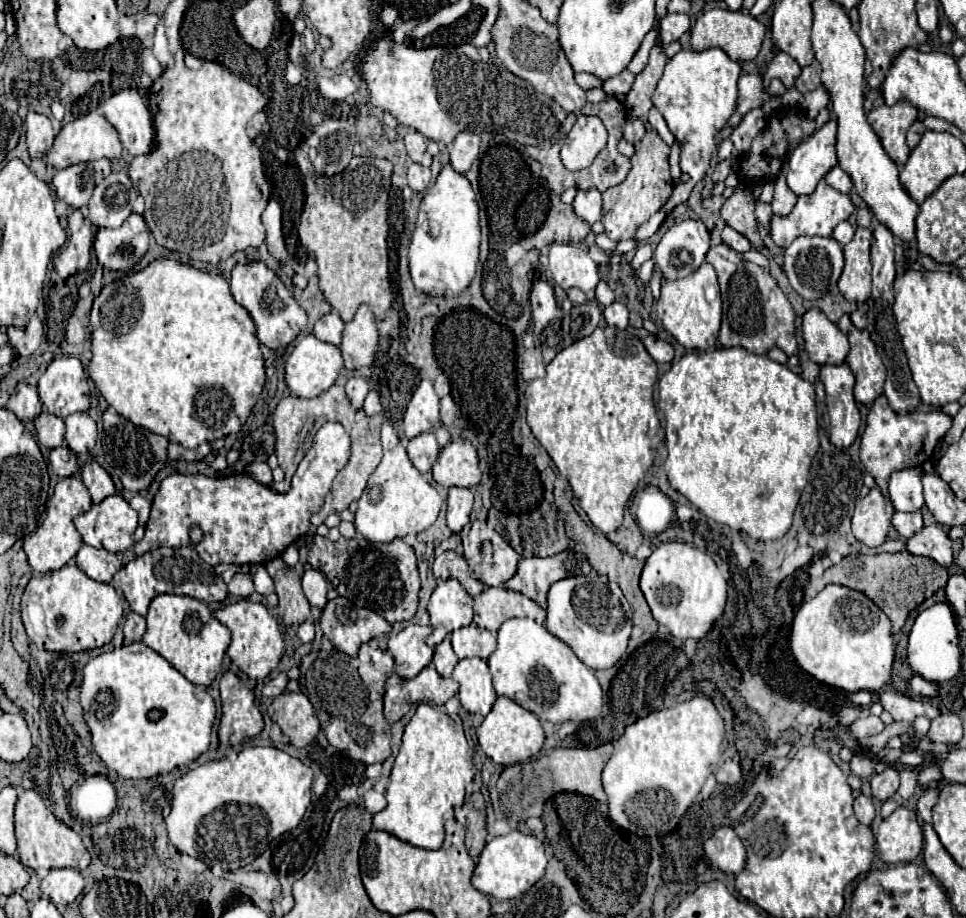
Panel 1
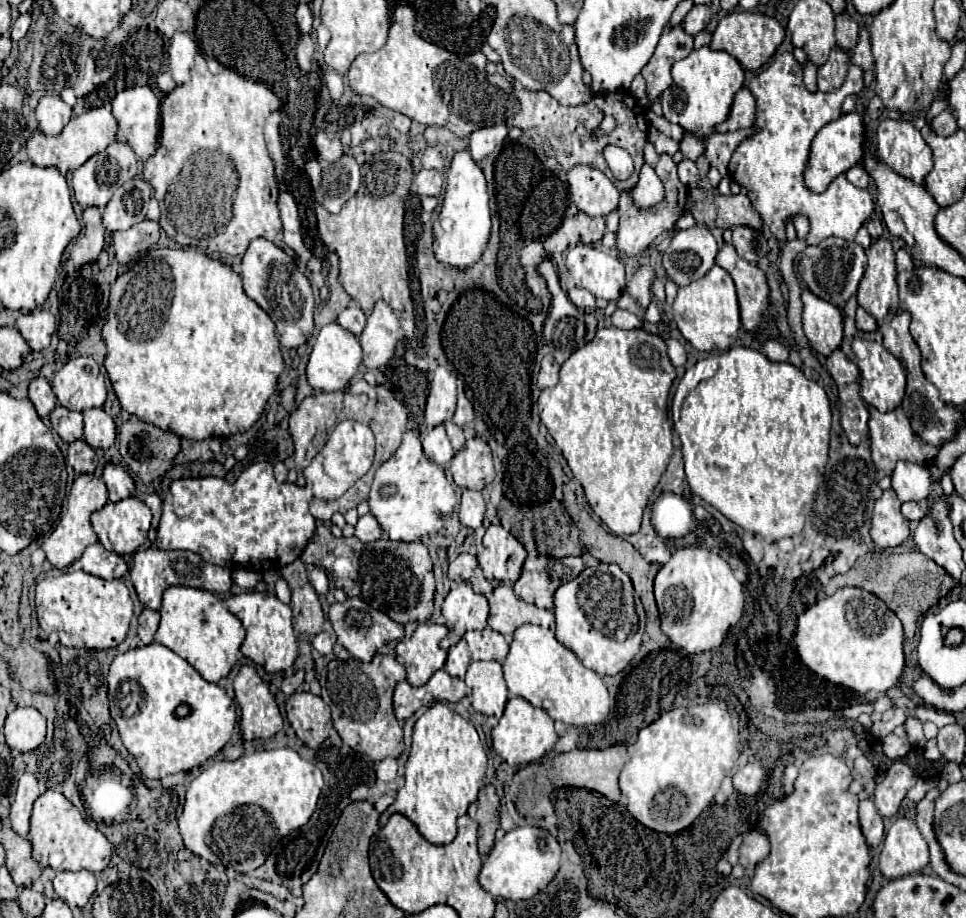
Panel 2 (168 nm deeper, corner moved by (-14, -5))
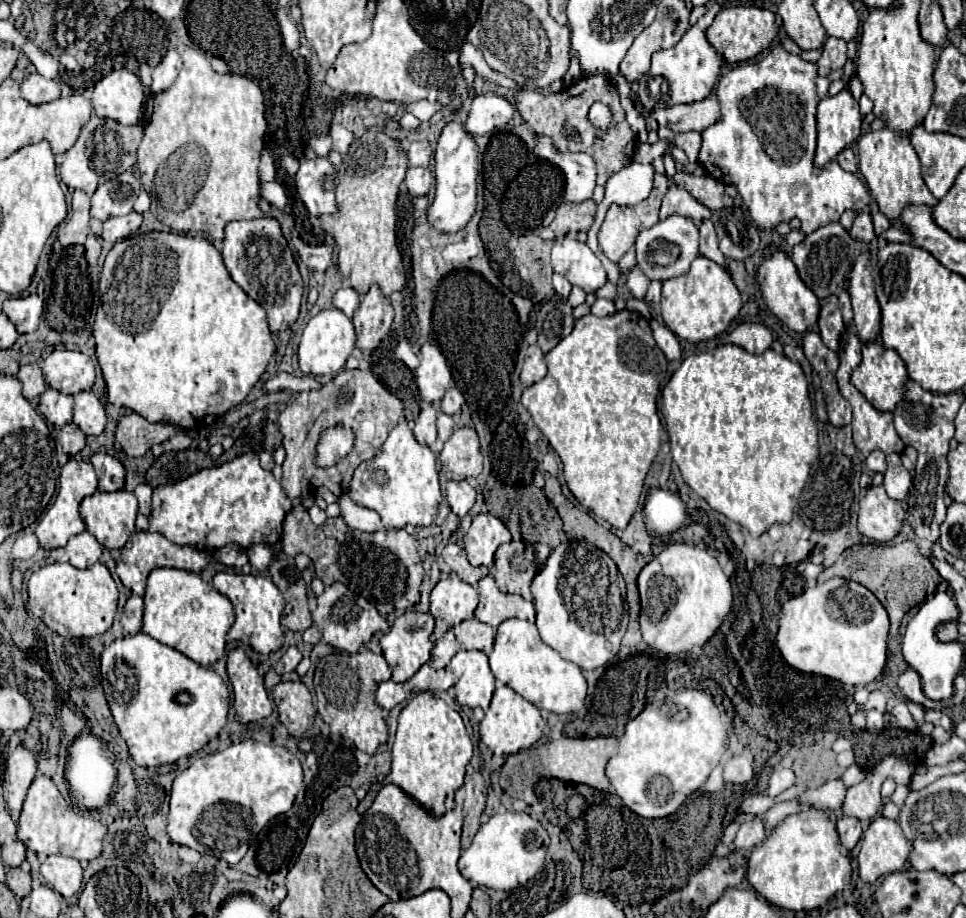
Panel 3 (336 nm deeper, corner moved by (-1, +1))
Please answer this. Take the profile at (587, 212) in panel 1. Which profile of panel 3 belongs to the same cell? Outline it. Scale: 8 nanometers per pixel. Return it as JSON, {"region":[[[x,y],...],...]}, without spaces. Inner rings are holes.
{"region":[[[536,136],[538,142],[538,156],[556,164],[566,176],[566,200],[570,202],[584,202],[592,198],[596,188],[596,166],[588,154],[574,154],[562,152],[554,148],[550,136]]]}

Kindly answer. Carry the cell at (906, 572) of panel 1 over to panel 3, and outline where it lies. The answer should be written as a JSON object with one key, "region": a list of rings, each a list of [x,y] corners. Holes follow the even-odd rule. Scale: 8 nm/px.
{"region":[[[904,540],[902,544],[896,544],[896,546],[882,546],[882,544],[852,546],[852,548],[844,550],[842,556],[818,576],[818,582],[822,584],[834,576],[860,582],[866,588],[870,584],[878,584],[878,588],[874,588],[870,592],[882,602],[882,606],[890,614],[890,638],[894,638],[898,634],[902,616],[911,608],[920,606],[926,599],[931,598],[942,582],[942,576],[934,568],[932,560],[928,556],[922,556],[922,552],[914,540]]]}

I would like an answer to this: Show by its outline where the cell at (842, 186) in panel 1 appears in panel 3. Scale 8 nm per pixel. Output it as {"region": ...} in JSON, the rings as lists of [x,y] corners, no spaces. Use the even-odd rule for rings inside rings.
{"region":[[[844,148],[844,150],[836,156],[836,160],[838,160],[838,164],[840,164],[844,170],[848,170],[848,172],[856,172],[856,170],[858,170],[858,160],[856,160],[852,148]]]}

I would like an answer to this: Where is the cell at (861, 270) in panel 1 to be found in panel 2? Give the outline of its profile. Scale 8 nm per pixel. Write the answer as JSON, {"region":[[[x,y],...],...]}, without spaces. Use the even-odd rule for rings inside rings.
{"region":[[[877,238],[867,248],[867,270],[859,282],[857,302],[879,324],[885,314],[897,308],[897,282],[895,282],[895,249],[891,240]]]}

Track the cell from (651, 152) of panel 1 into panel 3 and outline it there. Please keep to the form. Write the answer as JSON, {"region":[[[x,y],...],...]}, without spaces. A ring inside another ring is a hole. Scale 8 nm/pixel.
{"region":[[[656,172],[656,174],[654,174],[654,186],[652,186],[650,196],[648,196],[646,200],[642,200],[642,202],[636,204],[636,206],[616,206],[616,204],[612,204],[612,206],[608,208],[606,218],[604,218],[604,222],[602,222],[600,230],[598,230],[598,246],[600,246],[600,250],[606,254],[606,258],[610,258],[612,262],[618,262],[618,260],[634,246],[638,232],[640,232],[642,228],[650,228],[650,226],[654,226],[654,224],[658,222],[658,210],[660,210],[660,202],[662,202],[662,198],[664,198],[666,190],[668,190],[668,180],[666,180],[666,176]]]}

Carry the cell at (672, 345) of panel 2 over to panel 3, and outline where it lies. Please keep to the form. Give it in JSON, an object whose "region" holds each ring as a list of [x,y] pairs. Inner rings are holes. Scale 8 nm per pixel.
{"region":[[[652,318],[652,320],[650,320],[650,326],[652,326],[652,330],[654,330],[654,340],[656,340],[656,344],[660,346],[660,350],[666,354],[666,358],[668,358],[670,362],[680,360],[682,348],[680,348],[678,336],[676,336],[670,328],[666,328],[658,318]]]}

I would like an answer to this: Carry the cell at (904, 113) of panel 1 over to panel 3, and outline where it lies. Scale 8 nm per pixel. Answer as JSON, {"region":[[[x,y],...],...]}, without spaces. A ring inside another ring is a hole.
{"region":[[[888,128],[868,132],[858,140],[858,156],[860,156],[860,172],[868,182],[868,188],[876,198],[880,212],[890,220],[892,226],[904,228],[904,224],[900,222],[900,214],[908,204],[924,204],[930,208],[938,204],[938,200],[930,194],[928,186],[922,180],[918,154],[914,152],[906,136],[900,136],[898,132]]]}

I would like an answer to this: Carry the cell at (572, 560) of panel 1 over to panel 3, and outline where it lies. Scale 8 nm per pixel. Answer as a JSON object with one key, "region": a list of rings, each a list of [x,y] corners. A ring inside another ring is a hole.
{"region":[[[514,541],[501,545],[494,556],[494,580],[502,592],[520,594],[532,600],[530,582],[538,572],[538,564],[524,558],[525,543]]]}

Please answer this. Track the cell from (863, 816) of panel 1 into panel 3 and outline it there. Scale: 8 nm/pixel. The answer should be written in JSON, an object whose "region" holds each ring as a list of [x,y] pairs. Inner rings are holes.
{"region":[[[844,816],[836,822],[836,830],[838,830],[838,836],[840,836],[840,844],[846,848],[846,850],[852,850],[856,846],[856,842],[860,840],[862,836],[862,826],[860,826],[860,820],[858,818],[852,818],[852,816]]]}

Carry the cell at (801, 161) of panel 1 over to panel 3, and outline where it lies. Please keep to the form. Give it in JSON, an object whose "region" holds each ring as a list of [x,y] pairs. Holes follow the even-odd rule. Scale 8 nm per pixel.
{"region":[[[848,88],[836,96],[828,96],[818,104],[818,148],[816,166],[834,160],[846,146],[850,146],[862,128],[862,114],[858,102]]]}

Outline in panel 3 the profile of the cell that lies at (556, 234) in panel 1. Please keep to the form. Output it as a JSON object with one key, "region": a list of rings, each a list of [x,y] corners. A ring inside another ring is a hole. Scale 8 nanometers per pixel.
{"region":[[[586,200],[582,204],[570,204],[564,202],[558,206],[556,216],[548,228],[542,230],[544,240],[552,238],[562,238],[568,232],[580,232],[580,230],[590,230],[596,214],[596,204],[594,200]]]}

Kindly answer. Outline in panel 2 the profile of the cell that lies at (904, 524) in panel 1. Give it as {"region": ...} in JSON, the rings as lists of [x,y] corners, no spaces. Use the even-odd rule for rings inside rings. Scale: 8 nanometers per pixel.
{"region":[[[929,500],[905,502],[905,504],[901,506],[901,512],[903,512],[903,516],[905,516],[907,520],[919,522],[919,520],[923,520],[923,518],[927,516],[927,512],[929,512]]]}

